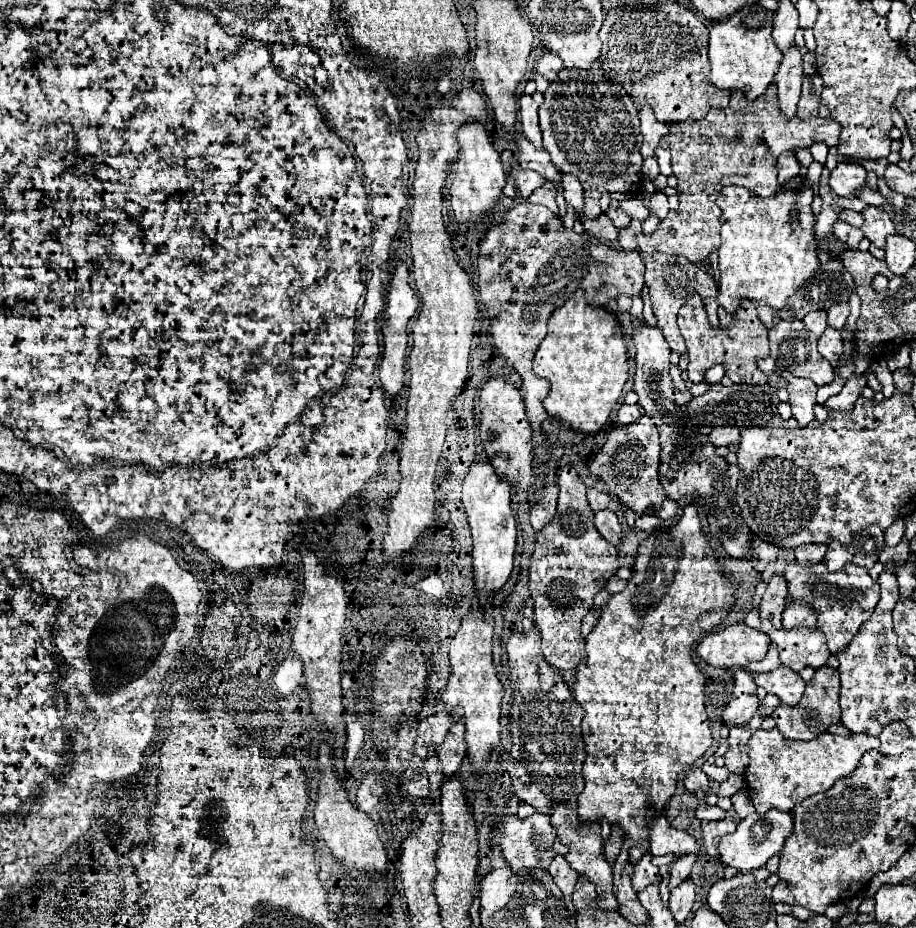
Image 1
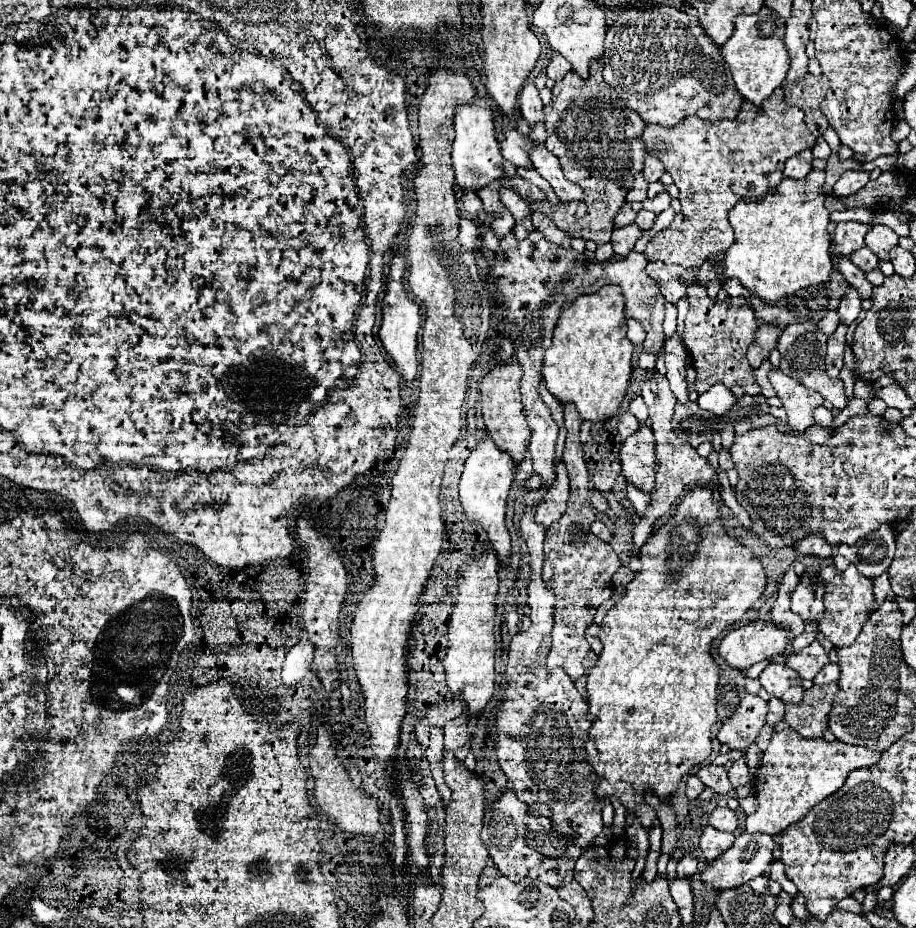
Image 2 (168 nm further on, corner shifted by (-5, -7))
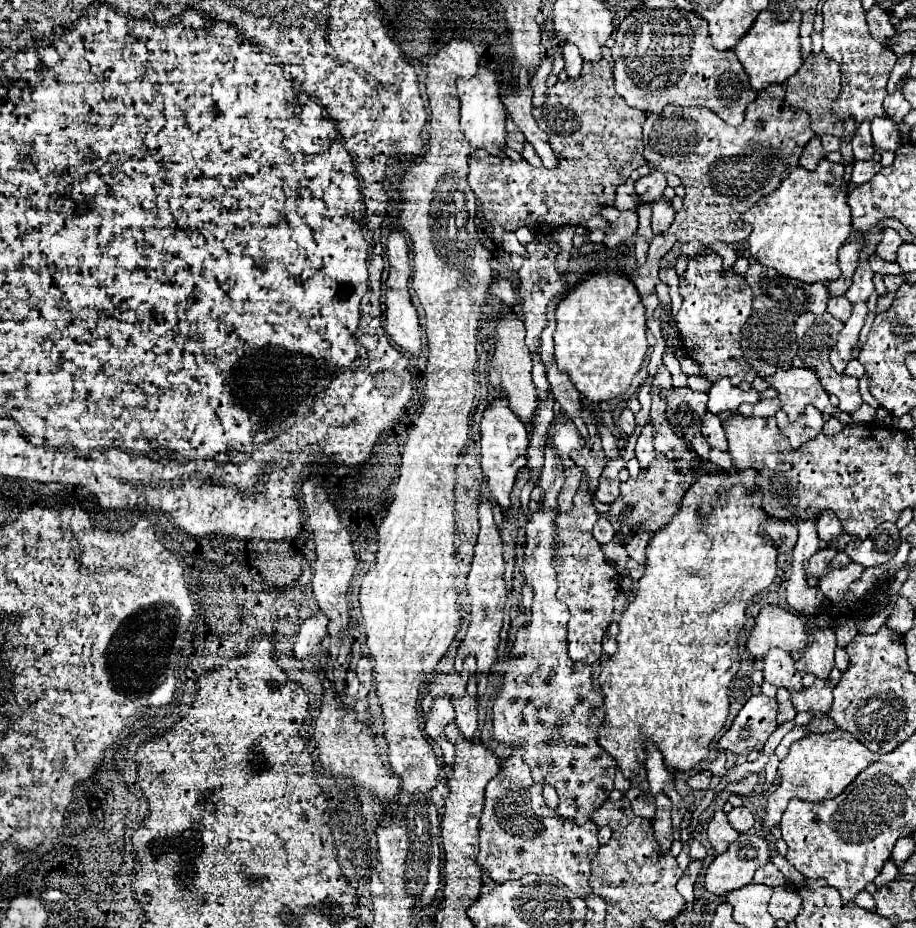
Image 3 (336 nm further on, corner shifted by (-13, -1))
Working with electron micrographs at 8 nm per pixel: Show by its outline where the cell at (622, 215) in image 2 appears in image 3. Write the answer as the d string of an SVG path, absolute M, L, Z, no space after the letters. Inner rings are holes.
M628 178L624 184L618 186L614 206L618 210L636 210L636 194L634 194L634 180L632 178Z

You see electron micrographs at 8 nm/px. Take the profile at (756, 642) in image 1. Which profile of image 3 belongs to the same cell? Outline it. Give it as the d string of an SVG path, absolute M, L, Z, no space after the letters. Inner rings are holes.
M768 604L756 616L756 624L748 638L748 652L754 658L766 656L772 648L798 652L808 644L806 622L800 614L784 610L782 606Z

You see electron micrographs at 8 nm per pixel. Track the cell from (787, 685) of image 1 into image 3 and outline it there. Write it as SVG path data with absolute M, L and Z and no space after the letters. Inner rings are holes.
M770 650L764 656L764 682L776 686L776 688L786 688L790 692L802 690L802 674L796 670L794 660L790 658L788 652L784 650Z

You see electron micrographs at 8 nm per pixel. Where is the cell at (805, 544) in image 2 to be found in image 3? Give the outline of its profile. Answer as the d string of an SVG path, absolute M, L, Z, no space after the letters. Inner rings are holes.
M824 510L820 516L818 516L818 536L820 540L824 540L826 544L832 544L840 534L842 534L842 524L838 520L838 516L830 510Z

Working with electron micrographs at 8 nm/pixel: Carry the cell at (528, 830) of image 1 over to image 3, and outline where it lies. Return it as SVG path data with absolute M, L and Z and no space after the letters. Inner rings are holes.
M524 760L502 762L500 772L486 786L484 814L480 818L480 854L476 862L488 872L494 884L524 874L552 874L576 896L586 898L592 894L588 886L590 862L594 860L600 844L596 840L598 826L586 822L578 826L574 820L560 816L558 810L546 806L542 798L544 784L532 784L530 768Z

